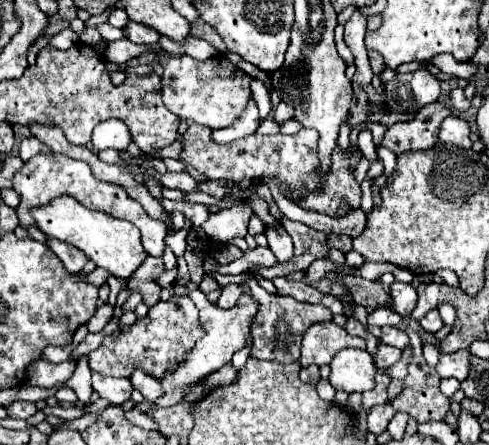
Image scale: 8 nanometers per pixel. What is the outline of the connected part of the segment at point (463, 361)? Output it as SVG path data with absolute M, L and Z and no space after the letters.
M461 349L461 351L455 351L455 353L441 353L439 357L439 363L437 363L437 373L441 379L449 379L449 377L455 377L459 381L463 381L469 373L469 349Z

